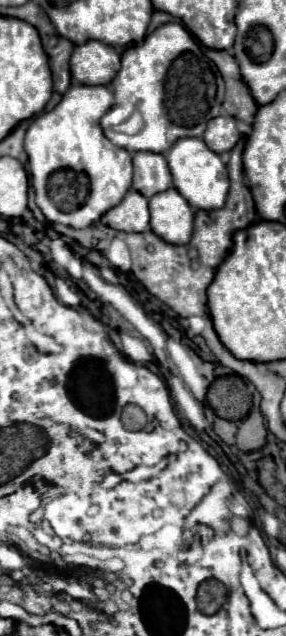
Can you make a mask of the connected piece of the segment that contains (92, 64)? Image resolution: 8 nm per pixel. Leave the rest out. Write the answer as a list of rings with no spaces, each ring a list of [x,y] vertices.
[[[100,41],[78,45],[70,57],[72,79],[82,85],[108,85],[120,69],[120,55]]]

